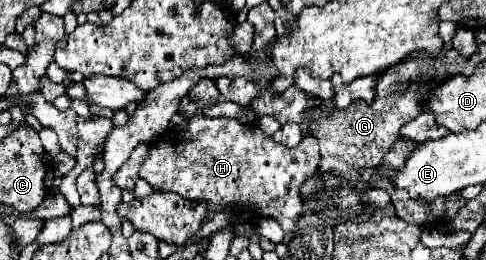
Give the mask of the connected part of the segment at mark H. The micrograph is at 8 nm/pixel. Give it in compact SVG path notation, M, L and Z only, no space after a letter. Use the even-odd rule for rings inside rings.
M198 110L184 130L166 130L152 142L148 156L144 158L138 176L146 180L154 190L176 192L186 200L206 200L208 216L206 222L220 210L230 210L234 214L234 222L242 224L248 220L274 218L286 232L292 232L298 218L304 214L300 202L300 186L308 174L314 174L320 162L318 142L314 136L306 136L300 146L288 148L284 144L274 142L264 136L264 132L256 124L242 124L234 118L208 118L202 110Z

